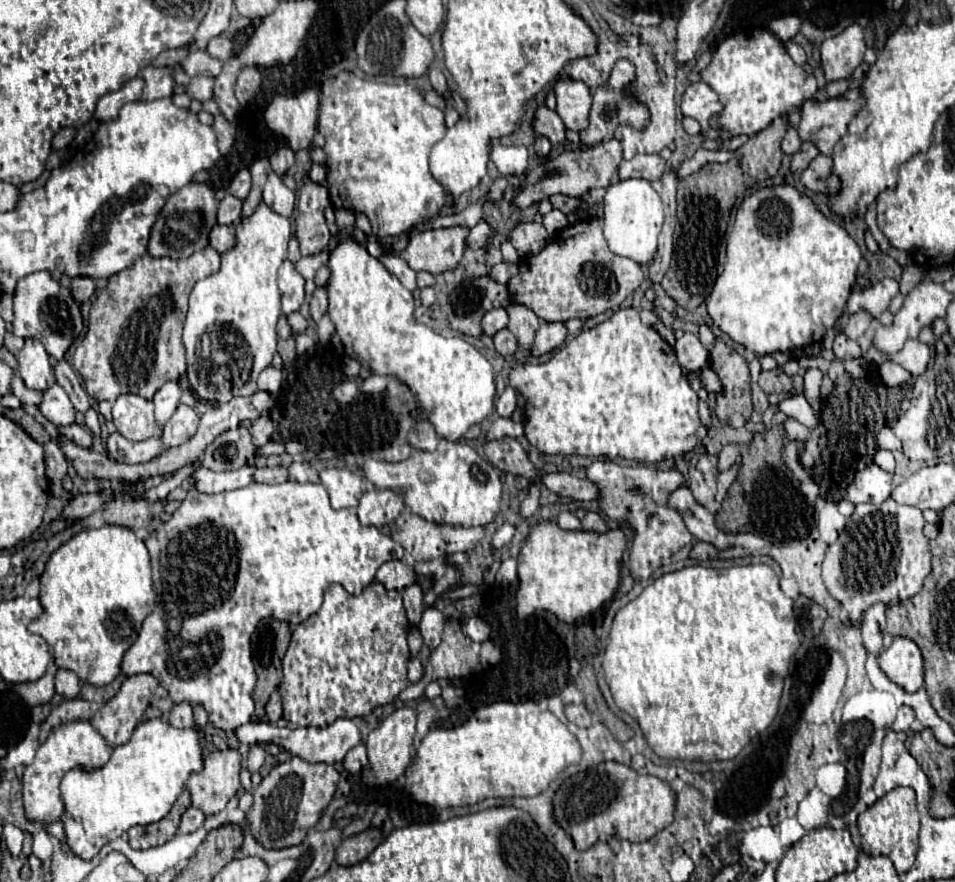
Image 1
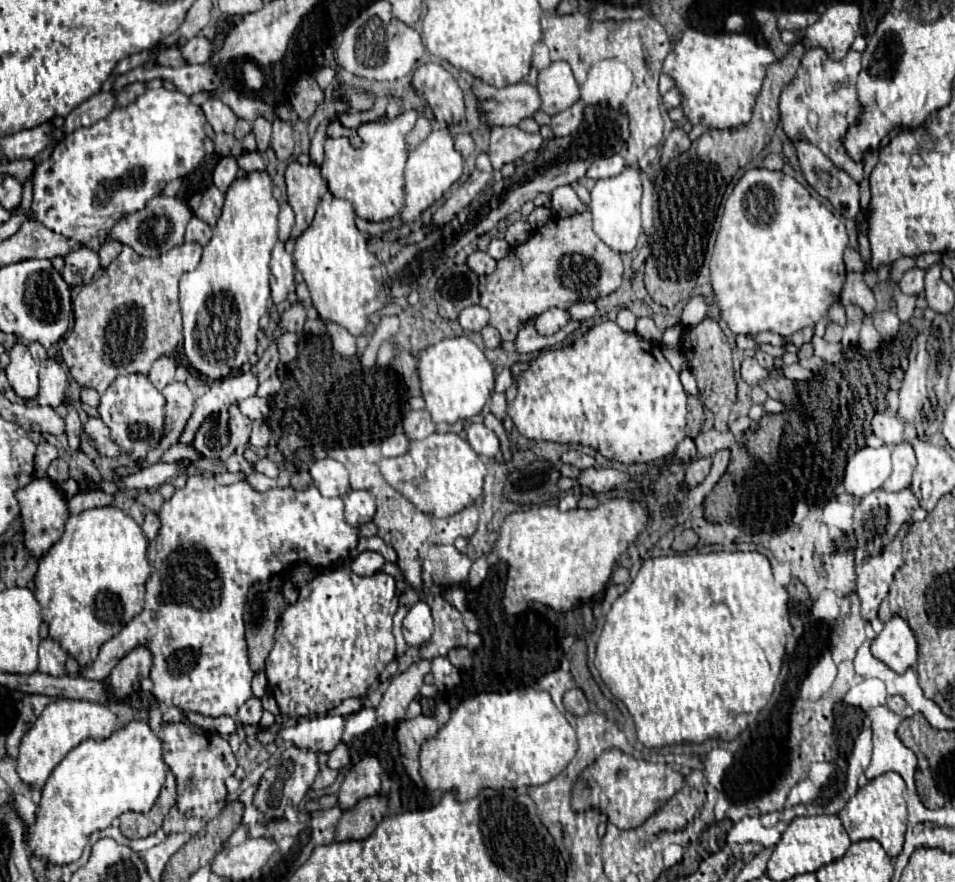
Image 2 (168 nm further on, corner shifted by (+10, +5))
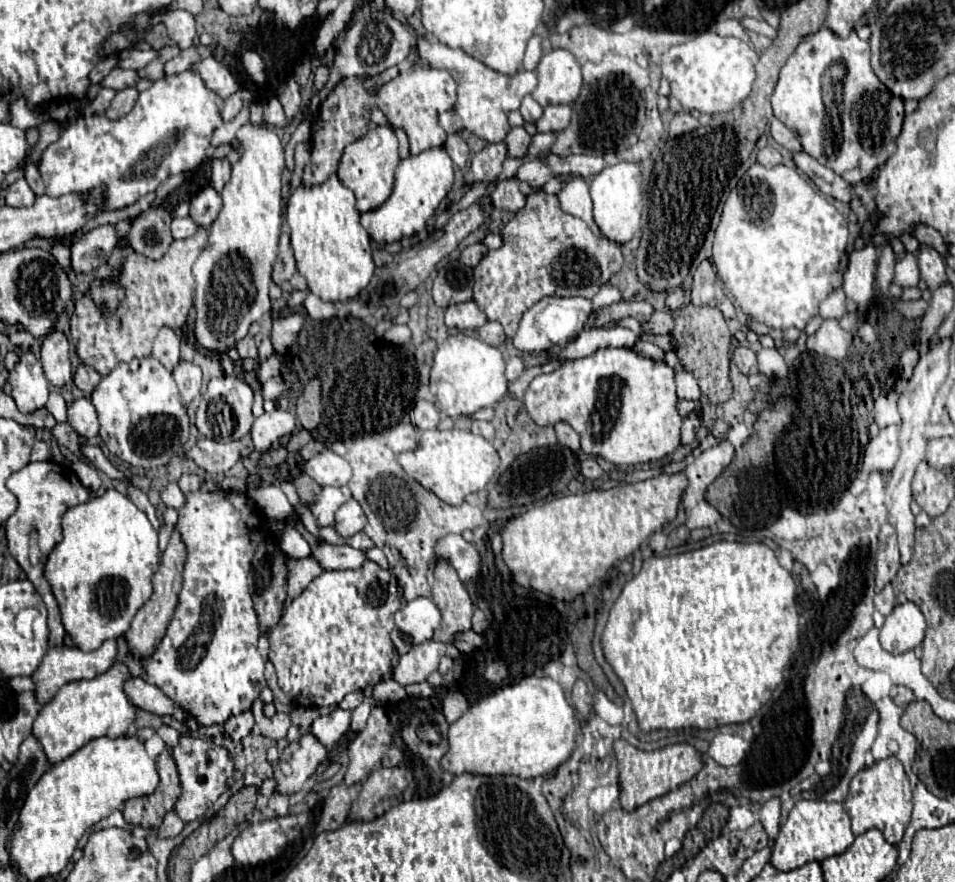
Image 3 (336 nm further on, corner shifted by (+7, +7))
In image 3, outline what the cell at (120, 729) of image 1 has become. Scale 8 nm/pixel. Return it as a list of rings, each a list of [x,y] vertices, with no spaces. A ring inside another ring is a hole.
[[[173,529],[171,539],[169,539],[169,545],[167,545],[167,549],[163,551],[161,565],[159,565],[159,569],[157,569],[157,573],[155,573],[155,577],[153,577],[153,595],[151,595],[151,599],[137,611],[137,615],[133,617],[133,623],[131,623],[129,631],[127,631],[127,635],[125,635],[127,641],[129,641],[131,651],[133,651],[135,655],[139,655],[141,659],[149,657],[149,655],[157,649],[157,645],[159,645],[159,641],[163,639],[163,635],[165,635],[165,631],[167,631],[167,625],[169,625],[169,621],[171,621],[171,617],[173,617],[173,611],[175,611],[175,607],[177,607],[177,597],[179,597],[179,593],[181,593],[181,583],[183,583],[181,573],[183,573],[185,555],[187,555],[185,543],[181,541],[179,531]]]

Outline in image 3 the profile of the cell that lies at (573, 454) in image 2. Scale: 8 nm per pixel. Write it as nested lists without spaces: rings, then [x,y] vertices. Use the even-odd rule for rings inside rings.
[[[555,423],[553,429],[555,429],[561,445],[565,445],[573,451],[579,451],[579,435],[573,431],[573,427],[569,427],[569,423]]]

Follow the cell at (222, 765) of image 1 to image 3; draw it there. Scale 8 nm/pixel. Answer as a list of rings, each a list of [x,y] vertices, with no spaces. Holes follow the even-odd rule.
[[[181,737],[179,745],[171,751],[177,771],[181,777],[181,797],[175,803],[175,813],[181,817],[183,823],[189,823],[193,819],[199,819],[205,815],[205,811],[219,799],[219,795],[225,791],[225,781],[233,775],[233,759],[229,757],[229,751],[225,747],[215,745],[207,739],[193,739],[193,737]]]

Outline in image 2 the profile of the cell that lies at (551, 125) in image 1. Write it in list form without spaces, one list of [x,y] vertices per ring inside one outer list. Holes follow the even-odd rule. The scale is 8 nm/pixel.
[[[476,79],[474,95],[482,103],[482,119],[490,125],[518,125],[522,119],[534,117],[534,113],[538,113],[542,105],[536,87],[528,83],[516,83],[496,89]]]

